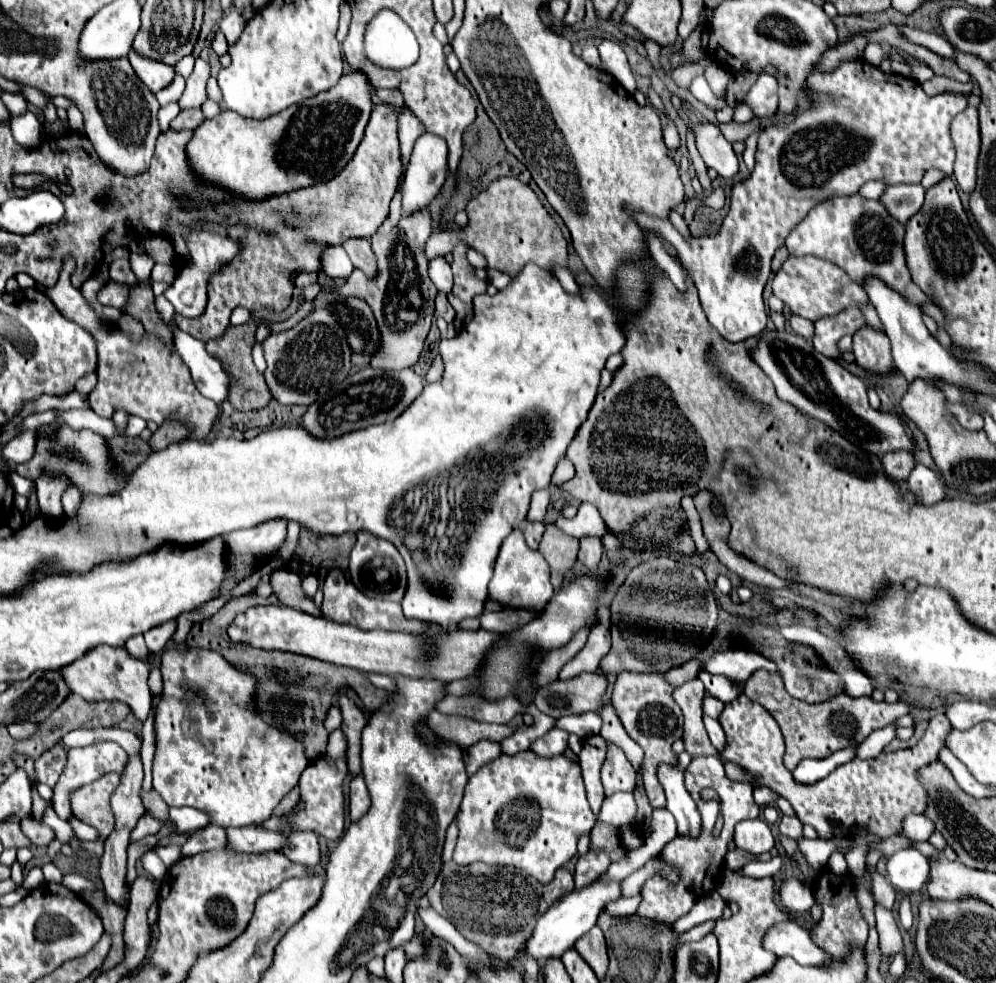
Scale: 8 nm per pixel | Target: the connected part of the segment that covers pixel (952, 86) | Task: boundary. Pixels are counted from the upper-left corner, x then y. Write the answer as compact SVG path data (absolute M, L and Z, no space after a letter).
M932 77L930 81L922 83L922 89L928 95L938 95L938 93L952 92L970 95L974 89L974 79L970 79L968 83L960 83L947 77Z

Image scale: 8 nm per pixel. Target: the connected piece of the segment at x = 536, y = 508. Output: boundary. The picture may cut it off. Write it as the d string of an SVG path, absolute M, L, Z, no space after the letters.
M536 491L536 495L532 495L532 503L530 503L530 511L528 511L528 521L542 521L546 515L546 507L548 507L550 495L548 491Z

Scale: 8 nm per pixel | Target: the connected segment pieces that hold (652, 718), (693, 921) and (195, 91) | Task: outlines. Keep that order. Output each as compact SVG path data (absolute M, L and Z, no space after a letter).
M620 673L614 683L612 691L612 705L616 707L616 713L620 715L620 721L626 729L626 733L644 749L644 789L648 793L650 805L654 809L666 807L664 789L658 781L656 769L662 763L676 765L678 755L672 749L672 743L682 737L682 711L672 699L674 687L664 679L660 673Z
M710 891L704 897L700 897L700 901L696 901L696 905L690 909L690 913L686 913L684 917L680 917L674 923L674 931L684 933L684 931L696 927L698 923L716 921L722 917L722 911L724 911L724 899L720 899L720 895L716 891Z
M196 59L192 75L186 79L186 91L180 97L180 107L190 109L190 107L202 107L202 103L208 99L206 97L206 81L210 77L210 65L202 59Z

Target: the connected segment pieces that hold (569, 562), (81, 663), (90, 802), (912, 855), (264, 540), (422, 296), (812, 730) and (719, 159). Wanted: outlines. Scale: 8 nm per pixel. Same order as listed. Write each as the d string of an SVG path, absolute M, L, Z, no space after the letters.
M546 525L542 543L540 543L540 553L542 557L548 561L550 569L552 569L552 585L554 591L560 589L566 573L574 567L576 563L576 555L578 555L578 545L580 541L576 537L564 535L560 529L556 529L554 525Z
M96 647L96 651L88 651L84 659L78 659L76 663L70 663L70 667L64 667L60 671L64 671L64 679L68 679L68 687L72 687L72 693L82 695L86 701L122 701L140 721L146 721L152 701L146 683L150 669L144 661L130 657L124 647Z
M108 773L96 783L90 783L82 787L80 791L72 793L72 813L96 827L99 840L95 842L84 842L82 849L86 851L90 858L100 858L104 852L104 842L110 835L110 829L114 825L114 815L110 809L110 795L118 787L120 775L118 773Z
M900 849L886 861L886 879L900 893L914 893L928 881L928 859L914 849Z
M270 519L252 529L230 533L228 535L230 551L238 553L232 555L232 559L236 559L236 563L248 563L248 559L252 559L256 551L274 549L276 545L280 545L286 539L286 523L288 523L286 519Z
M402 217L400 223L392 229L390 235L374 235L372 249L378 257L380 275L370 281L364 277L360 269L346 279L336 293L346 297L356 295L368 303L374 313L378 331L380 331L380 347L372 357L372 367L380 369L406 369L416 365L422 349L424 339L428 335L432 317L434 317L434 299L438 289L428 277L428 259L424 257L422 245L430 233L424 233L426 221L422 217Z
M754 671L748 681L744 683L744 695L752 701L760 703L780 725L784 741L786 741L786 755L784 765L788 771L794 771L802 759L826 759L832 753L862 743L872 731L894 723L898 717L908 713L908 703L876 703L874 699L860 697L854 699L850 695L838 695L830 701L808 705L804 701L796 701L788 695L782 685L782 677L778 673L768 671Z
M714 123L694 125L696 131L696 147L704 159L704 163L718 171L720 177L732 179L738 173L738 161L732 151L732 145L720 137L720 131Z

